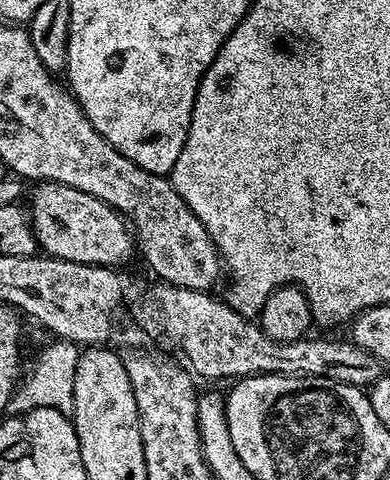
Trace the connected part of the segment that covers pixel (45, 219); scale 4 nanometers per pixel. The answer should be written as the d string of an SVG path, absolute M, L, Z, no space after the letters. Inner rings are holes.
M41 182L33 192L33 201L27 204L29 219L40 251L47 256L63 258L80 264L99 264L102 266L121 266L129 255L135 252L135 236L126 219L120 212L107 206L99 198L91 194L83 194L83 190L75 190L66 184L50 184Z

